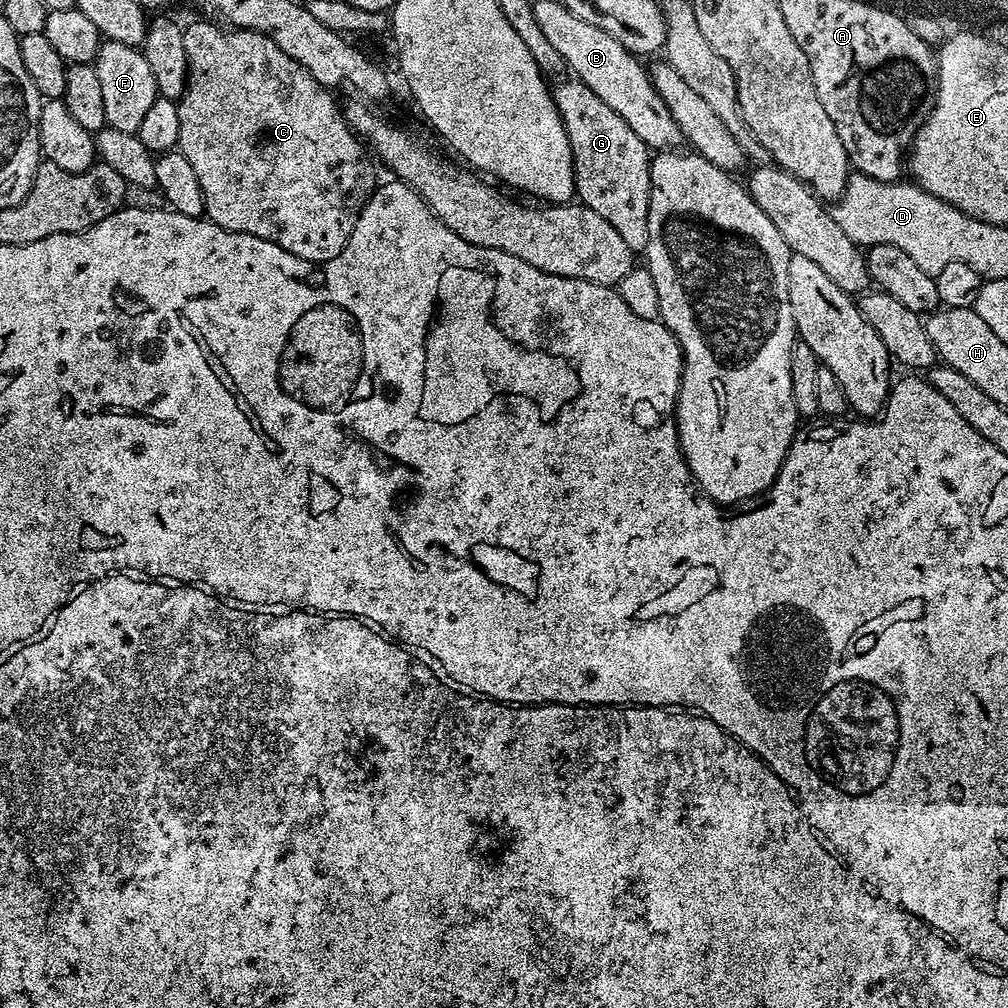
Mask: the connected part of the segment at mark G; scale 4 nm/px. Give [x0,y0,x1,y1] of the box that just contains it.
[554,79,652,254]

